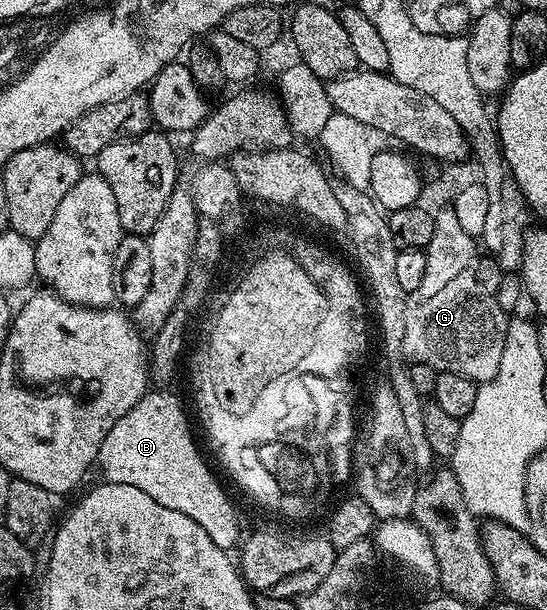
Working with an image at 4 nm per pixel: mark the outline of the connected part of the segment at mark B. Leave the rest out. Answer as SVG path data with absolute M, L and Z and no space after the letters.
M145 393L143 399L123 415L107 431L96 464L108 483L127 483L127 487L139 487L139 491L151 495L155 503L171 507L171 511L183 511L191 515L207 535L211 535L215 547L226 551L242 540L243 525L237 521L237 509L229 502L223 486L209 470L207 462L197 450L185 405L173 393Z

